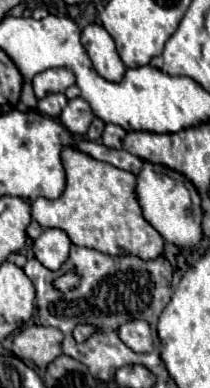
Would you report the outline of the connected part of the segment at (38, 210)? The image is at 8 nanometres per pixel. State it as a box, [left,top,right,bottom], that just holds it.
[32,147,164,261]

